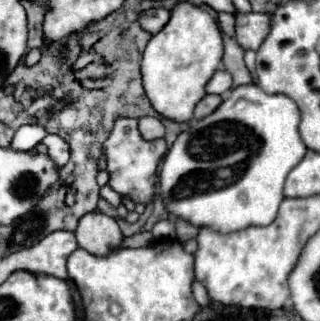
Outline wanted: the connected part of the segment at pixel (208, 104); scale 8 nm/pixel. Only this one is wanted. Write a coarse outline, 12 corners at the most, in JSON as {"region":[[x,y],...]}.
{"region":[[204,96],[194,108],[200,120],[218,108],[222,96]]}

